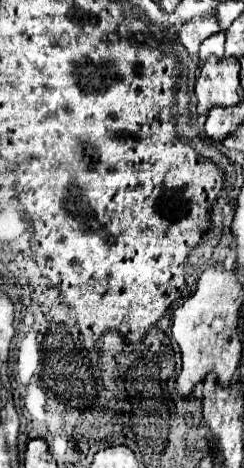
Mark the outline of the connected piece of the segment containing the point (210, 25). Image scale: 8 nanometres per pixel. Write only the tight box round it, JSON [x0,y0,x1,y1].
[179,17,219,67]

